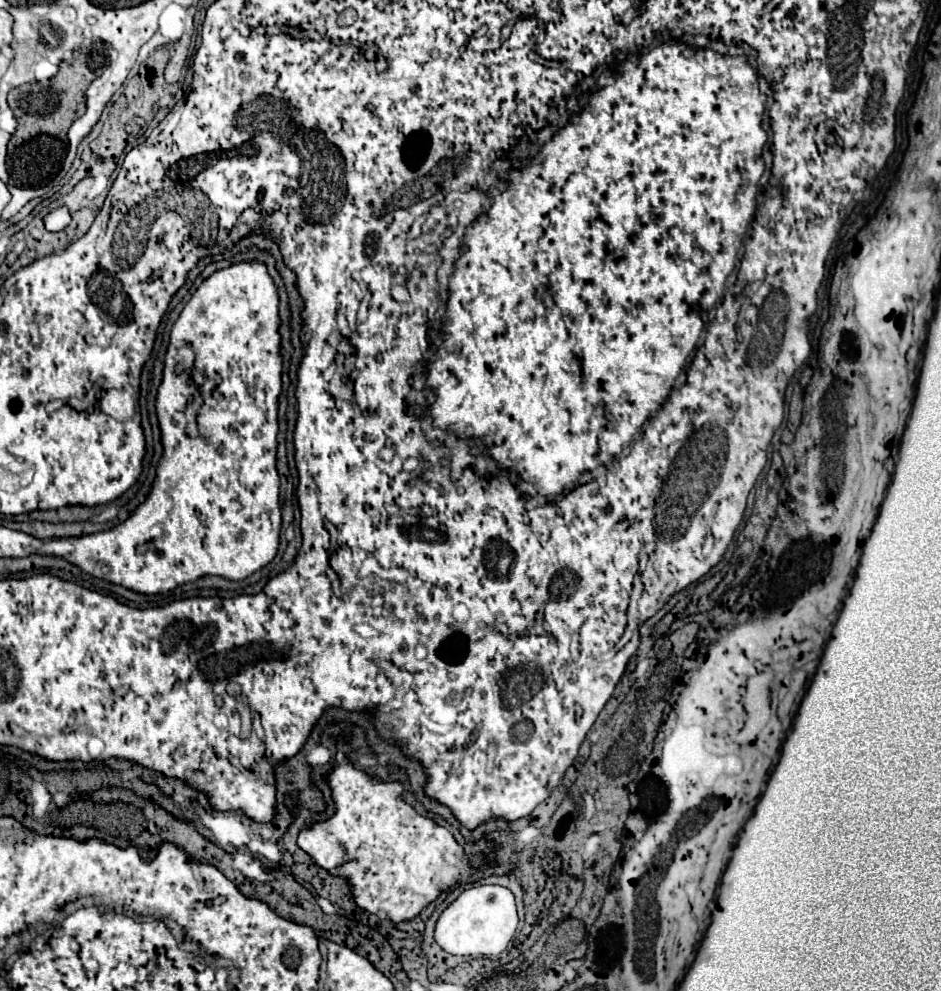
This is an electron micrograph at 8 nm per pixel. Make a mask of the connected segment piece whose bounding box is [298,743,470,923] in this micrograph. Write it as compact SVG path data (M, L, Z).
M338 743L336 767L332 775L328 775L328 785L336 801L336 815L324 823L314 823L310 829L304 829L298 837L298 845L308 855L312 855L312 859L320 867L330 871L332 875L342 875L350 881L352 895L358 907L370 913L386 911L388 919L394 923L414 919L430 901L438 897L438 893L468 879L470 861L464 849L450 835L450 831L418 815L410 805L406 805L400 799L400 791L402 791L400 783L378 783L372 775L358 771L350 763L346 755L348 751L350 749L346 743Z

